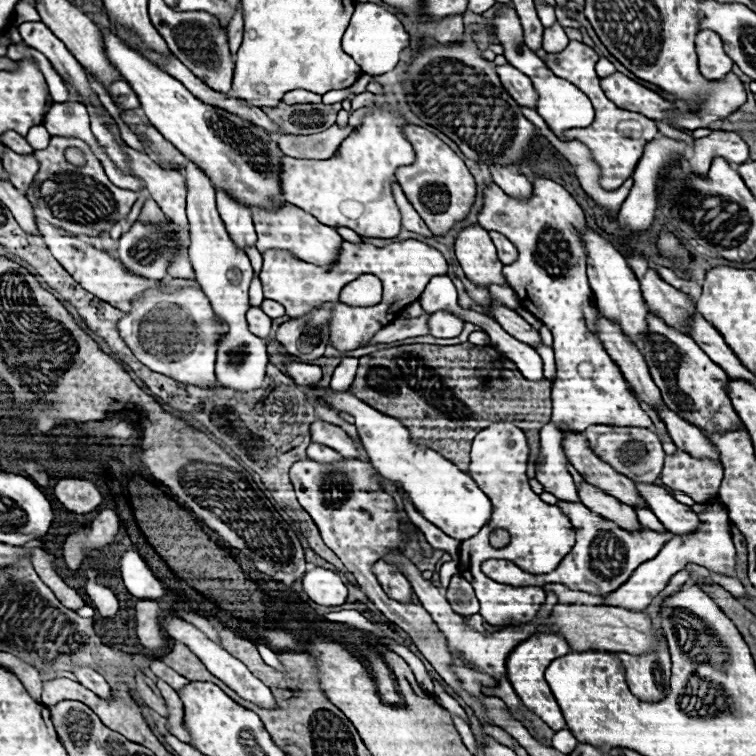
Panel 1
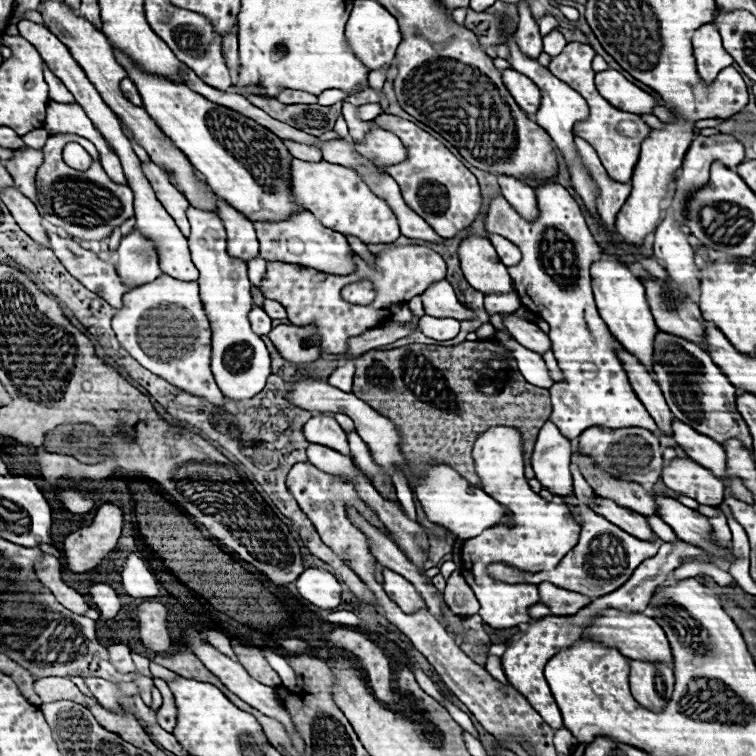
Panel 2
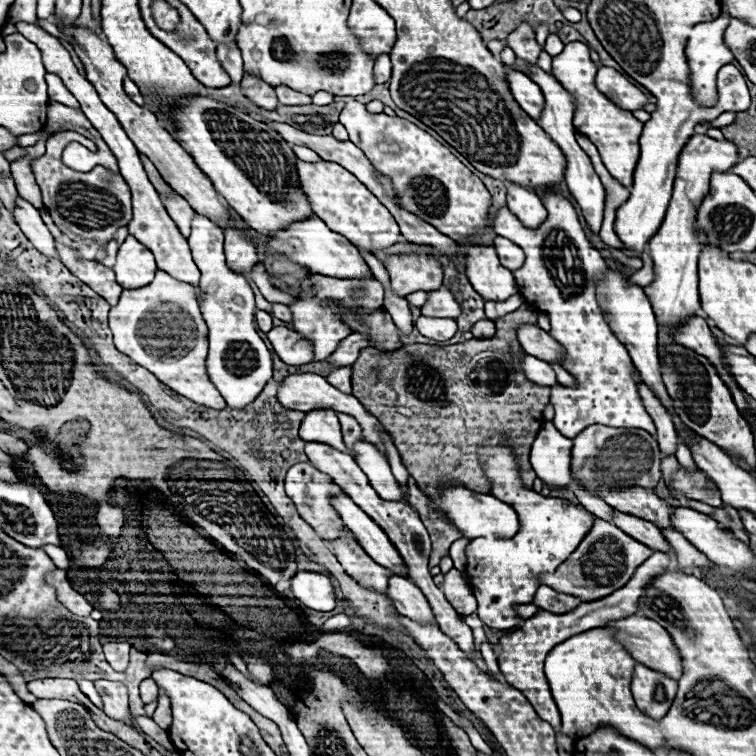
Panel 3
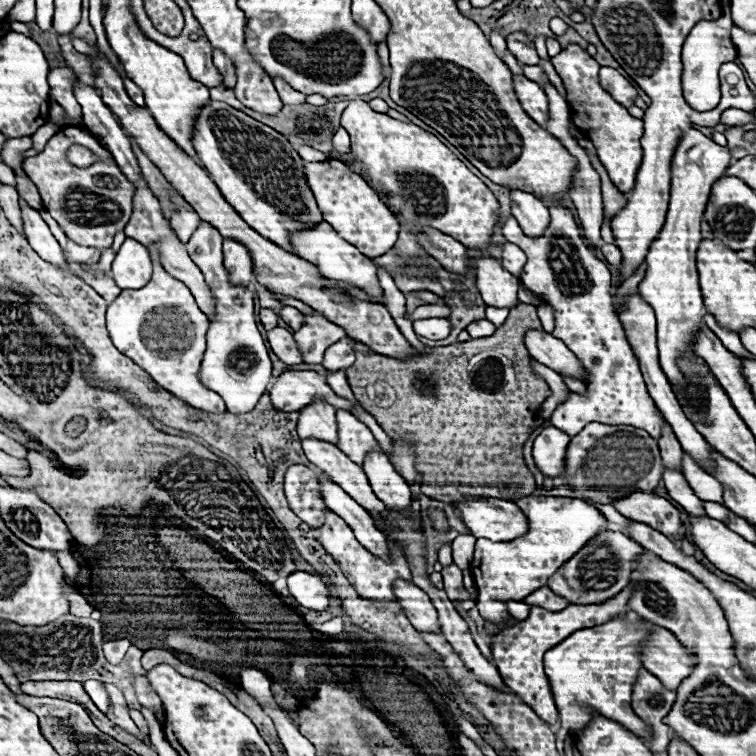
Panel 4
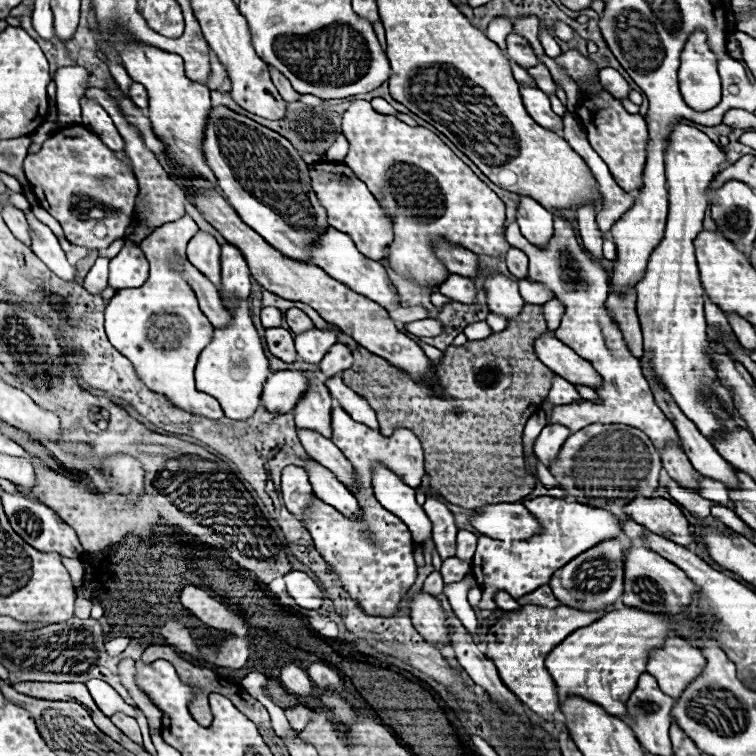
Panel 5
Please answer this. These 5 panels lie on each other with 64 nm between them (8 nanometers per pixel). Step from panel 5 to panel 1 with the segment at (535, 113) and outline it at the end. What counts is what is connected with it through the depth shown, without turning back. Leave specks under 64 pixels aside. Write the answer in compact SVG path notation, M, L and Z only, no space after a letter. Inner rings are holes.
M491 63L493 68L496 68L502 86L506 88L506 92L520 104L526 108L536 108L536 88L532 86L530 78L526 78L524 74L520 74L520 70L516 70L510 64L498 66Z

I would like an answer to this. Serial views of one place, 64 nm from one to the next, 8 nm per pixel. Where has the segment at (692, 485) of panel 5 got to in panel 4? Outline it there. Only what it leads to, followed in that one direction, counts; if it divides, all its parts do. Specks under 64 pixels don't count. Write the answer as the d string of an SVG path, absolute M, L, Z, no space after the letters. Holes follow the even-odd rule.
M670 426L664 428L662 432L662 438L658 440L658 446L660 446L660 452L662 452L662 462L666 468L672 468L672 470L678 470L682 472L682 448L674 436L674 432L670 430Z

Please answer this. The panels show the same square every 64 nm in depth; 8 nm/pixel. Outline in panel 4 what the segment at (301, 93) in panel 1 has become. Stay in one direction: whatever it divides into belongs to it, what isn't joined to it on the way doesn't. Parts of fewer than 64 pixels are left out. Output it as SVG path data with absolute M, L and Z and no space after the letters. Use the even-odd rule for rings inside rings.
M274 78L274 86L276 86L276 90L278 90L284 104L304 104L306 102L306 96L296 92L294 88L290 88L288 82L284 82L282 78Z

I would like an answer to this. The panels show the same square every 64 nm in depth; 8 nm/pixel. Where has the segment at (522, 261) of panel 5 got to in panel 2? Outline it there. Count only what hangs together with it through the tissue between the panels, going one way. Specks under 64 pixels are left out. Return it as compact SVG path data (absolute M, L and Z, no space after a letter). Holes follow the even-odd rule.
M490 234L490 242L492 242L492 246L496 248L500 260L502 260L506 266L516 266L516 264L520 262L522 254L520 254L520 248L518 248L516 244L508 242L508 240L502 238L500 234Z

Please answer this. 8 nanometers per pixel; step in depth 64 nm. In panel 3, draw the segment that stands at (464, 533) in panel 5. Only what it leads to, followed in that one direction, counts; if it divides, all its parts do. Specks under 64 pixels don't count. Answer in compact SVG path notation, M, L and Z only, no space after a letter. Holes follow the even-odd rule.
M458 538L450 546L450 558L454 560L454 568L458 570L464 570L466 566L466 546L468 546L468 538Z

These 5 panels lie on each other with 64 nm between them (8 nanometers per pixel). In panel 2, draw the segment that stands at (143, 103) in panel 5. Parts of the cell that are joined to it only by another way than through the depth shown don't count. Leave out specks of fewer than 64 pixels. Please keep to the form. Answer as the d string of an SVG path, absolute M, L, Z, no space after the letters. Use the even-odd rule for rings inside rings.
M124 78L122 84L120 84L120 88L122 88L124 96L126 96L128 100L132 100L132 104L142 106L142 98L140 98L140 94L138 94L138 90L136 90L136 86L134 86L134 82L132 82L130 78Z

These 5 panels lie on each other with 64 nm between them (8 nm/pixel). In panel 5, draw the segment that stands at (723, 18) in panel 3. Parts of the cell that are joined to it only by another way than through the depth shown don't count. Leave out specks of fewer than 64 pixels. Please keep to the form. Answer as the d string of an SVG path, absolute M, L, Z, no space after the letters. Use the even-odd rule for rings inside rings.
M694 32L688 38L678 71L681 94L696 111L713 108L722 96L721 78L716 70L716 54L712 54L704 36L704 32Z

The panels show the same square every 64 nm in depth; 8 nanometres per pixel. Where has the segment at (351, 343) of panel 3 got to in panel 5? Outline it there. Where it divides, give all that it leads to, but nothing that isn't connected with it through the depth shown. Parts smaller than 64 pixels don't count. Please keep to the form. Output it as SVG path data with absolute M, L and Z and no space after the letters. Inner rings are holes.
M336 344L330 348L330 352L324 356L324 360L320 362L320 372L326 376L326 378L332 378L339 372L352 367L353 355L348 346L344 344Z

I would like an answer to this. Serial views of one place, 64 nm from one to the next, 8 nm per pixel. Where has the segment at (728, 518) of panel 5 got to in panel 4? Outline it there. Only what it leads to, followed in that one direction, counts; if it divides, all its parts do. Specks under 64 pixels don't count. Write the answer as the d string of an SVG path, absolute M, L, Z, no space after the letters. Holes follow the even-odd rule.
M704 502L703 506L708 517L723 522L728 520L728 513L730 512L730 510L725 506L715 502Z

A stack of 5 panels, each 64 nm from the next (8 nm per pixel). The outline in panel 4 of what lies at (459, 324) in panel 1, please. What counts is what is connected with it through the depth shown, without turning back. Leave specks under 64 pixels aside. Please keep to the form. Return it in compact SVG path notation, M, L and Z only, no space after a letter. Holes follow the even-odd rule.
M424 318L424 320L414 320L414 332L418 336L430 338L430 340L442 340L450 334L450 322L446 318Z

